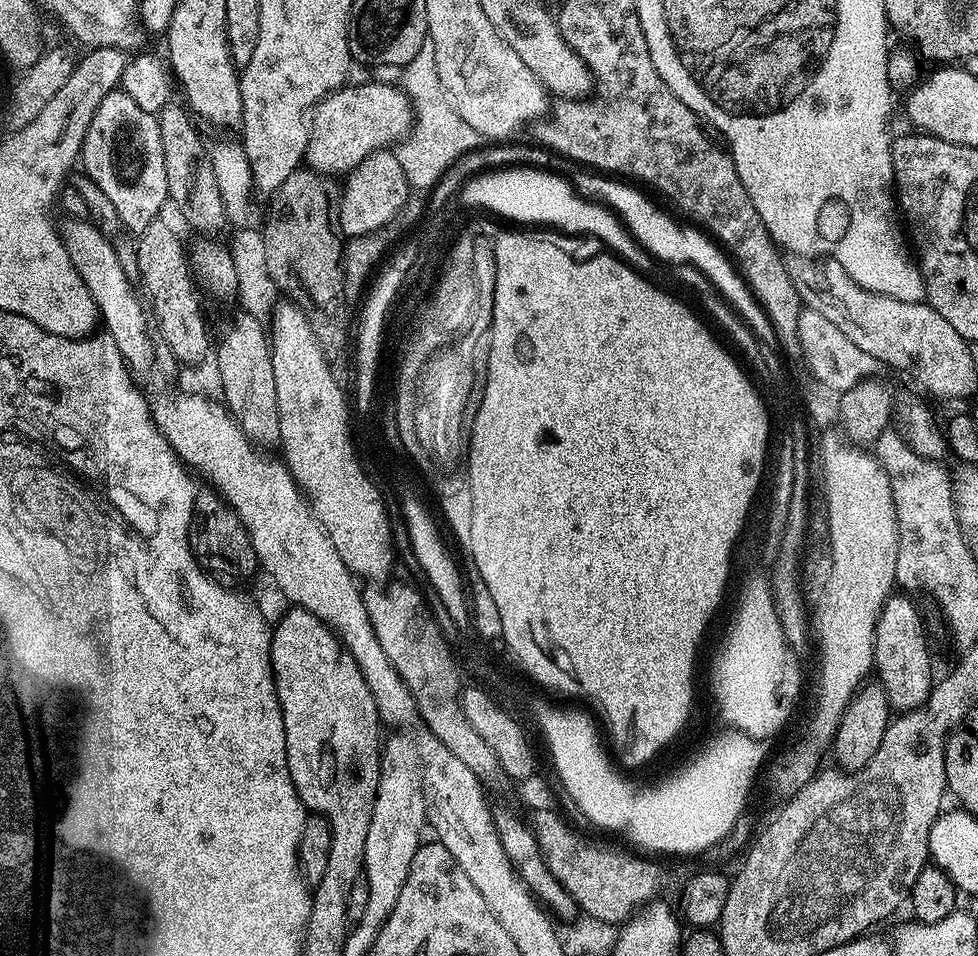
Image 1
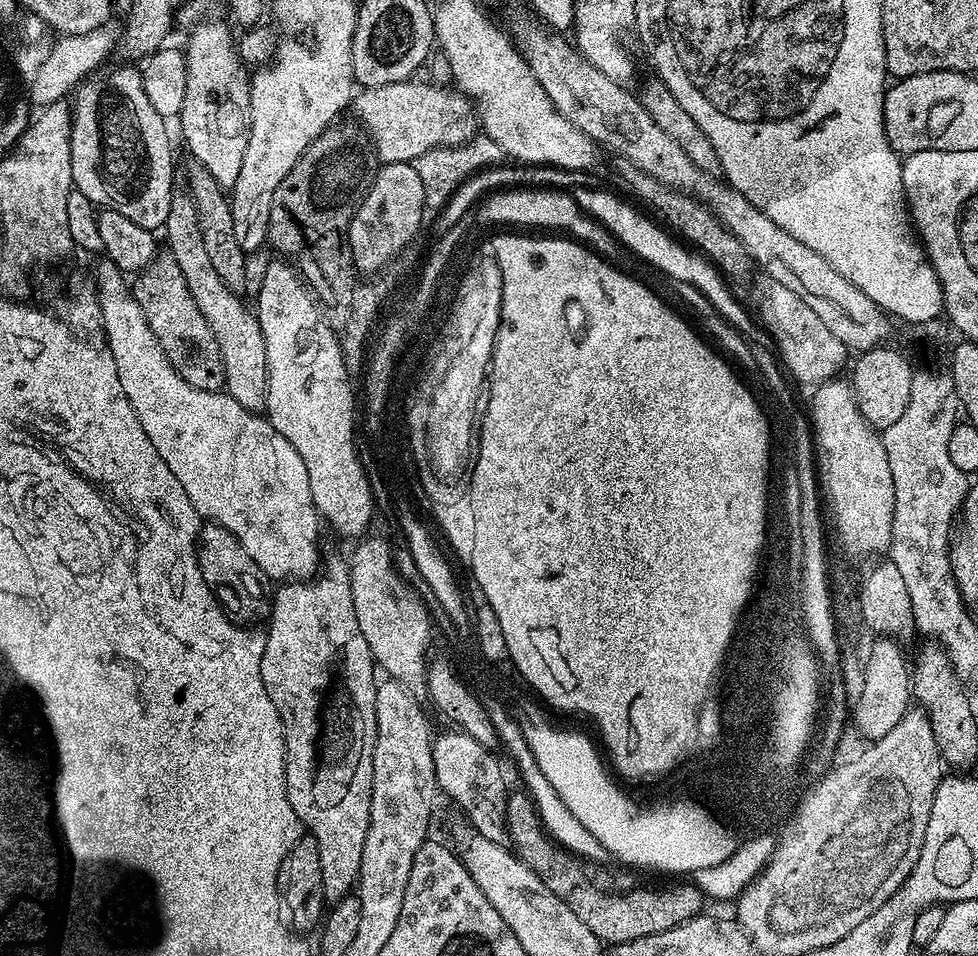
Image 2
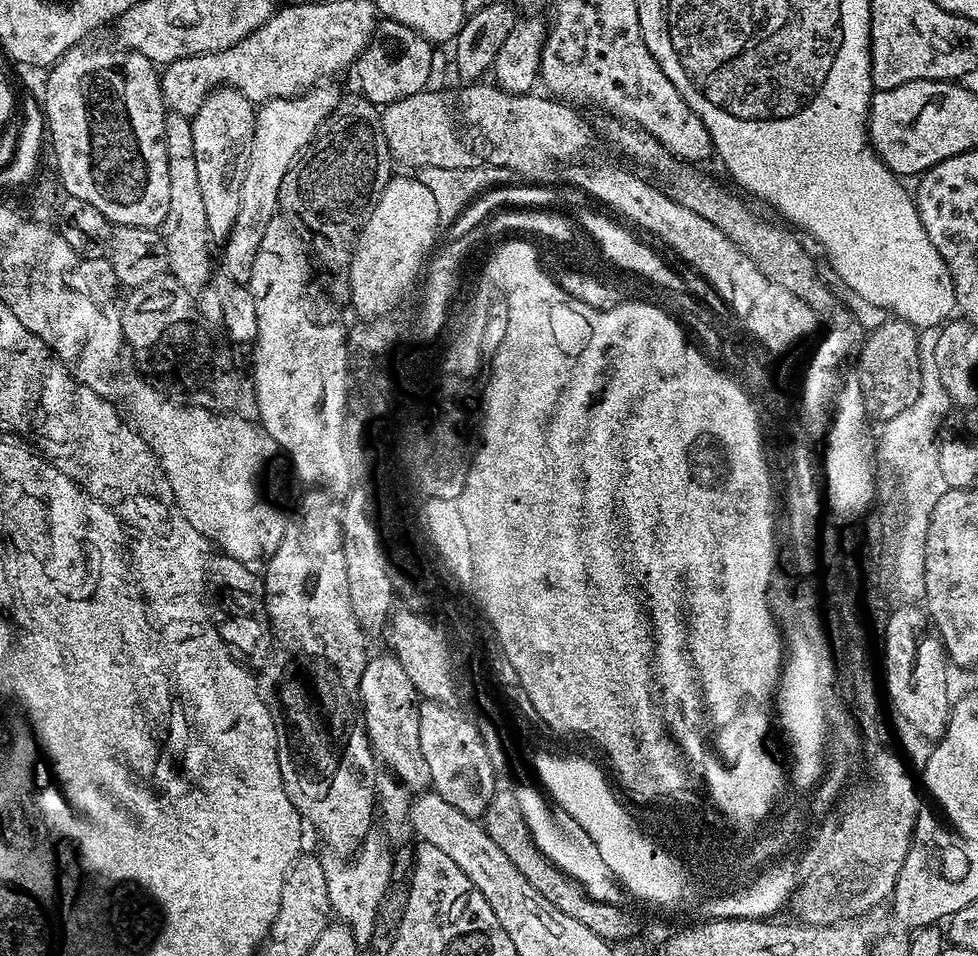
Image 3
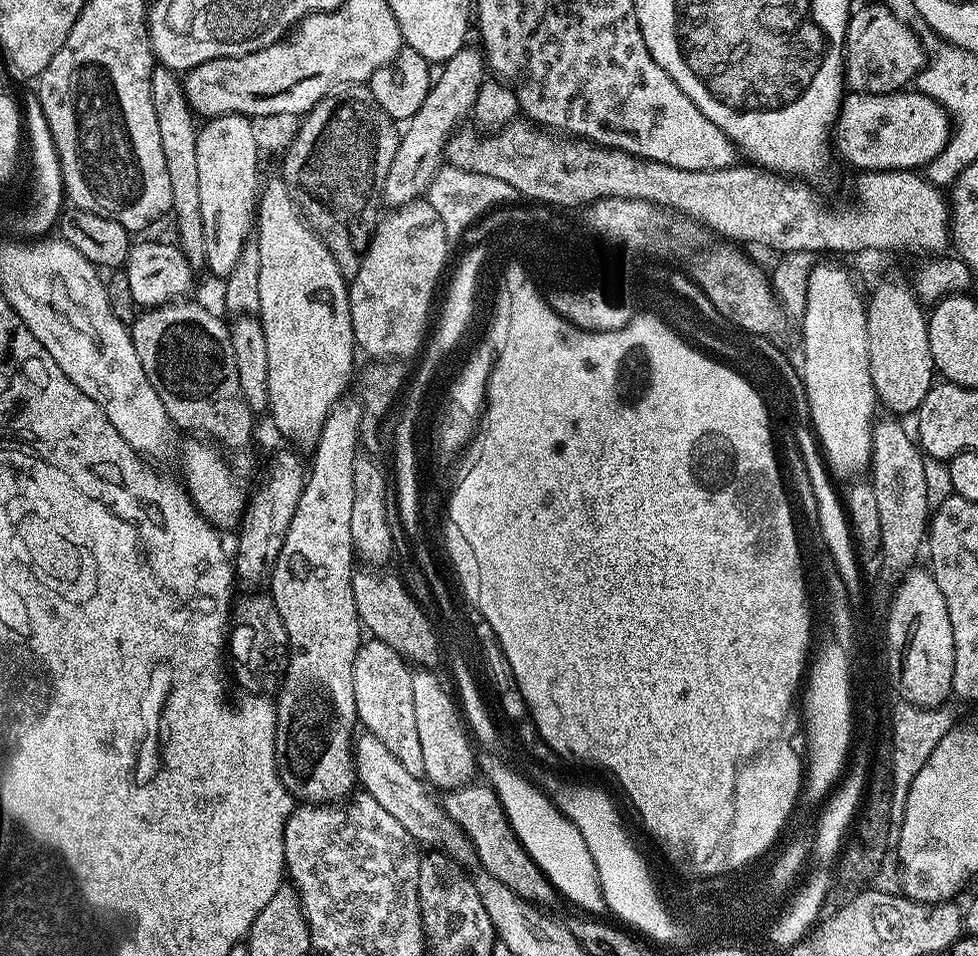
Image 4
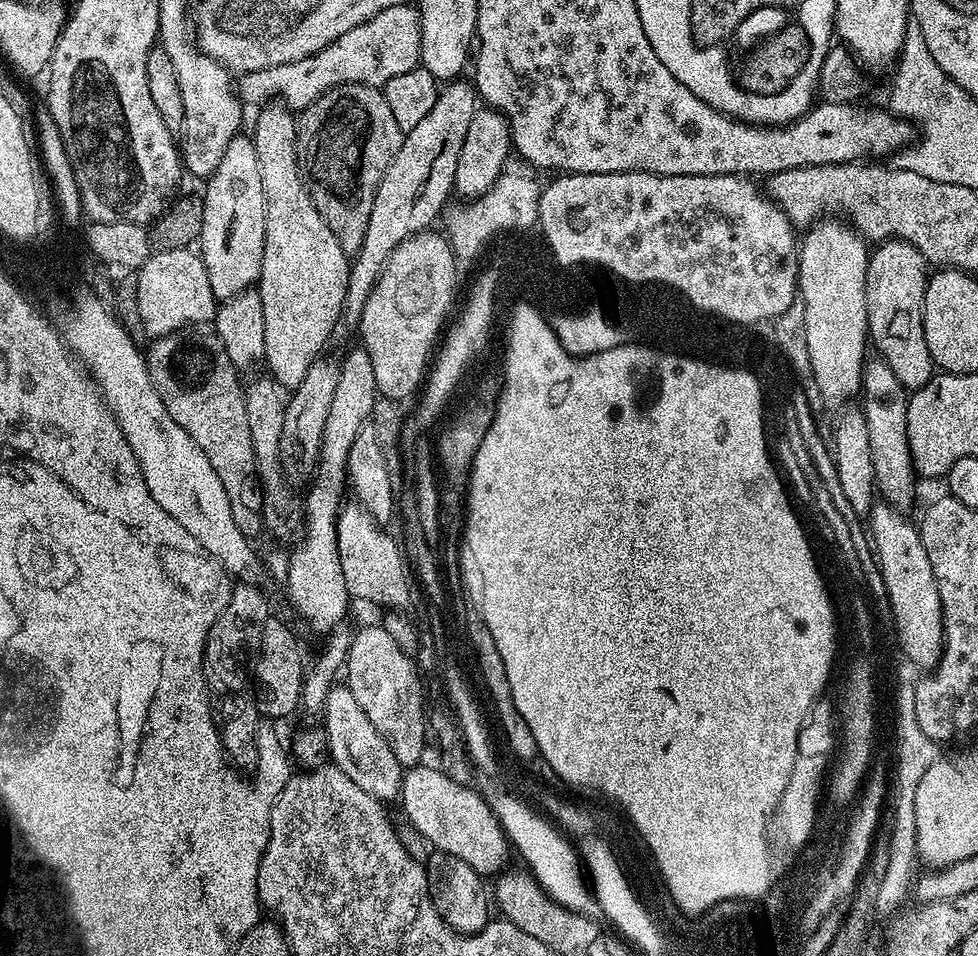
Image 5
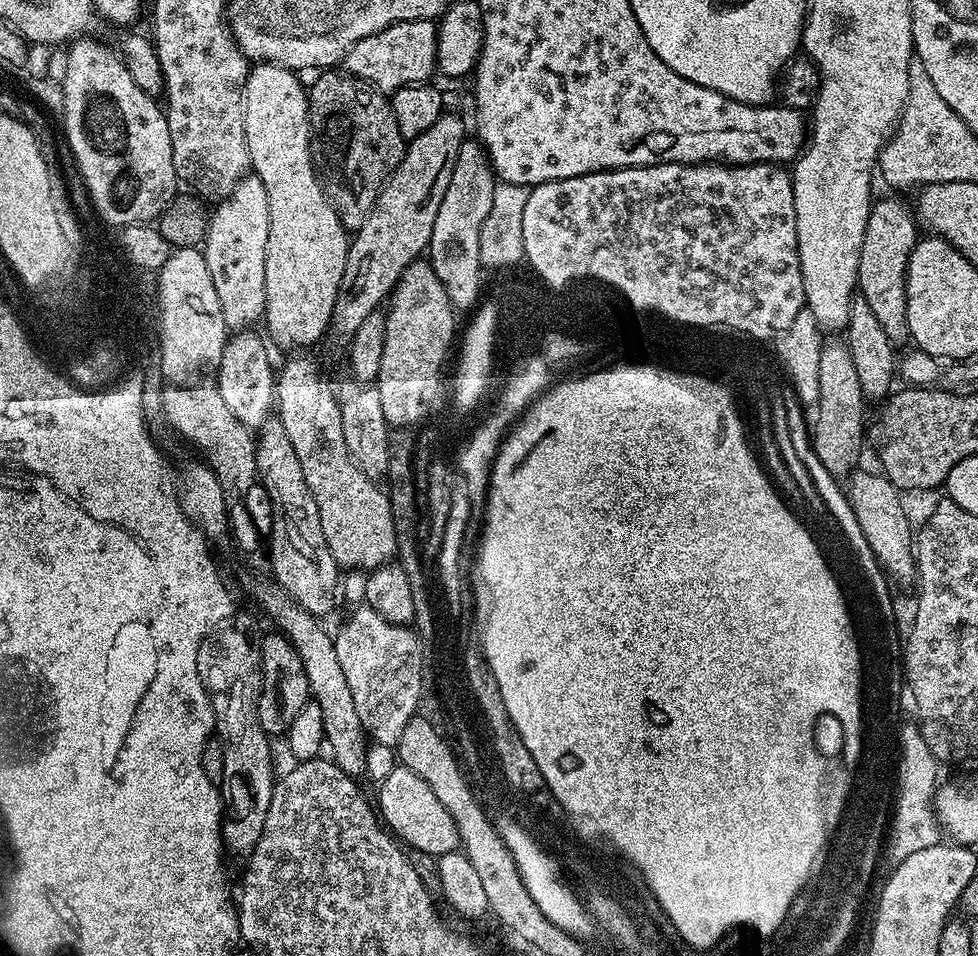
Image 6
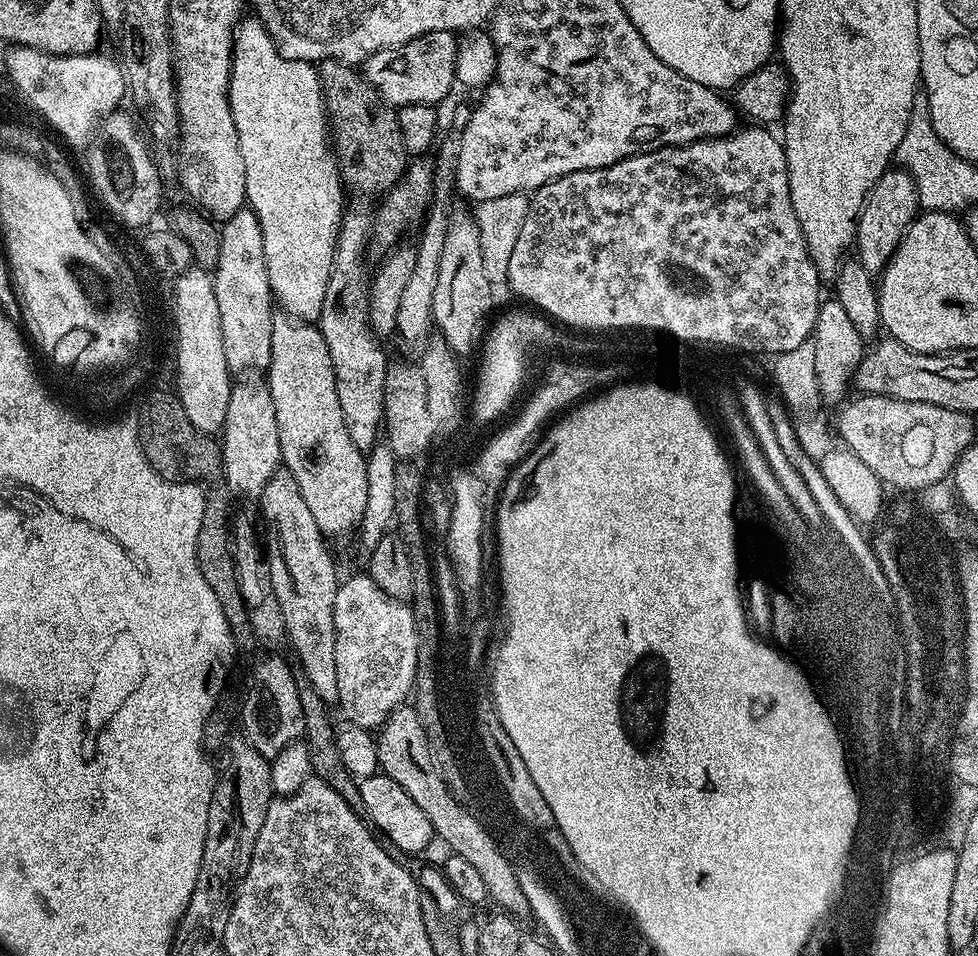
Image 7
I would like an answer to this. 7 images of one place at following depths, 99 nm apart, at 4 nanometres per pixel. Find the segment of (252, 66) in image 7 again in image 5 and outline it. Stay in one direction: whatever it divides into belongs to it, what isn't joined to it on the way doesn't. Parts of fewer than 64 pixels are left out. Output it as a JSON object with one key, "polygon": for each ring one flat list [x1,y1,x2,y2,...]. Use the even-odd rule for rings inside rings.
{"polygon":[[280,102,269,103,257,112,260,113,256,116,256,129,250,132,250,139,258,154,264,199,264,253,258,281,262,314,266,322,263,363,268,364,267,371,281,389,291,390,302,382,302,378,306,378,306,370,310,370,312,363,321,359,323,352,320,351,327,346,328,339,333,339,346,298,350,258,342,246,338,246,338,238,334,238,330,226,322,222,322,214,318,214,304,177,300,175,300,168,296,165,297,117]]}

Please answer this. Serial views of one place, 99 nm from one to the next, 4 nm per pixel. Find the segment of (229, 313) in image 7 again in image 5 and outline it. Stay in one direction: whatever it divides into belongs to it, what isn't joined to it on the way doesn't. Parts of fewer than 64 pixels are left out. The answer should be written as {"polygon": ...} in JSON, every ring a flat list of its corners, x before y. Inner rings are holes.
{"polygon":[[247,135,233,138,222,154,222,162,207,177,202,191,201,232,198,255,204,260,210,278,210,290,223,302,242,294,260,279,264,253,264,199,262,174,258,170,258,154]]}

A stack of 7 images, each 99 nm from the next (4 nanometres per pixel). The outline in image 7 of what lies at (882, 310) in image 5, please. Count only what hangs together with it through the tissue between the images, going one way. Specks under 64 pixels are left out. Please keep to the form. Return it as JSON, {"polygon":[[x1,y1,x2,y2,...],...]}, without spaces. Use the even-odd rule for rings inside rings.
{"polygon":[[896,166,885,172,883,178,872,187,864,208,856,219,854,256,866,270,873,274,883,273,889,258,896,253,904,237,904,231,912,225,920,208,920,195,909,172]]}

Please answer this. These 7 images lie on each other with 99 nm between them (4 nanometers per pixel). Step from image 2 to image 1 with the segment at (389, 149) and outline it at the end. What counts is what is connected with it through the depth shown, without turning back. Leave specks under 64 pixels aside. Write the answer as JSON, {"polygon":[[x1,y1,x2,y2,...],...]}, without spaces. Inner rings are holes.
{"polygon":[[392,84,345,86,324,97,310,113,308,145,304,159,313,172,343,177,372,152,395,145,412,131,412,101,403,87]]}

